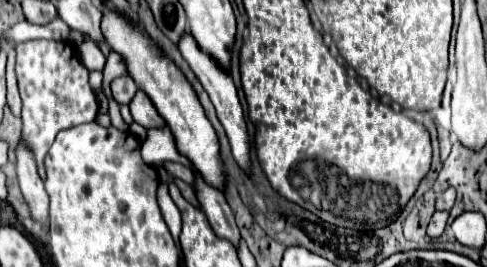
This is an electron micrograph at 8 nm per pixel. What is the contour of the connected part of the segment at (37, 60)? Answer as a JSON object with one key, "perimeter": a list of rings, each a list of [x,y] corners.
{"perimeter":[[[25,41],[17,47],[17,79],[23,99],[23,141],[35,153],[41,179],[45,179],[43,161],[61,129],[69,129],[81,123],[95,121],[97,101],[89,87],[89,71],[81,65],[75,47],[69,41]]]}

